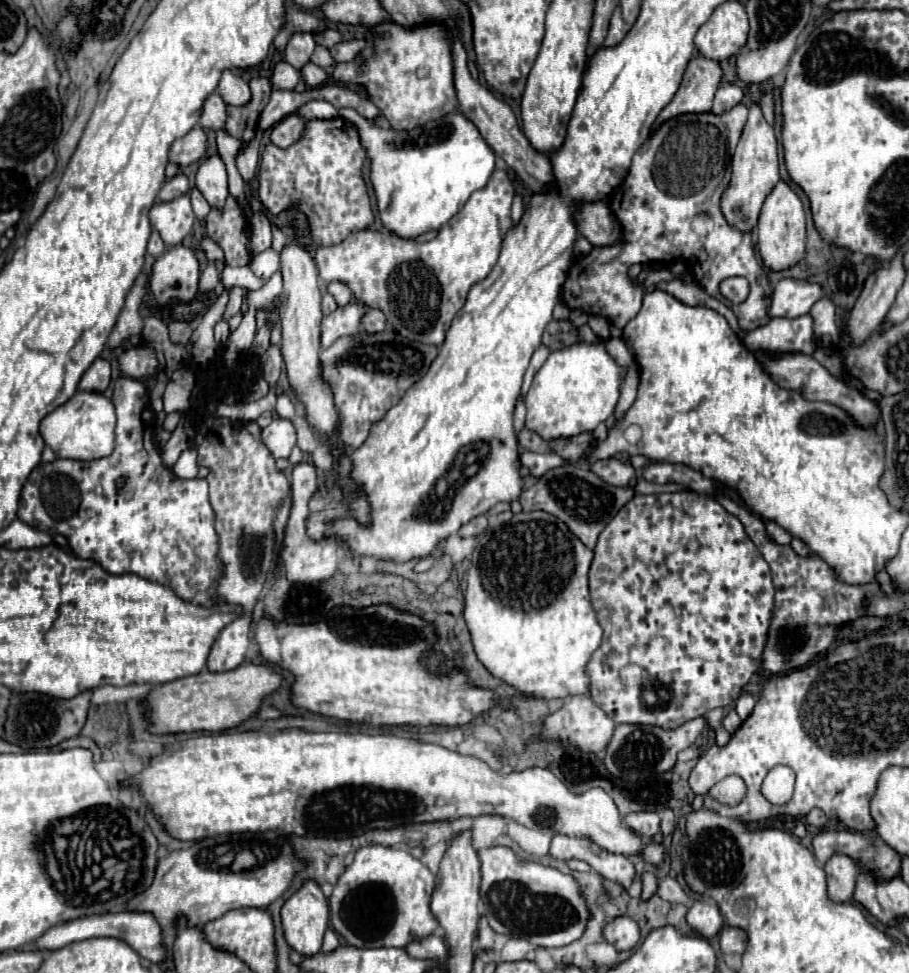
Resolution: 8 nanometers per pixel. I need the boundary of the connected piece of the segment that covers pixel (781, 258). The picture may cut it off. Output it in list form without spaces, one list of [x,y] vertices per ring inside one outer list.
[[[779,181],[779,185],[765,199],[757,231],[759,231],[759,245],[757,245],[759,255],[763,259],[763,265],[769,267],[771,271],[785,271],[797,265],[805,257],[805,211],[801,199],[787,183]]]

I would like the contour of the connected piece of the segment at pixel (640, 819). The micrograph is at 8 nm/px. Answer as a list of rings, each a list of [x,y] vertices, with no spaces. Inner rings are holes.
[[[649,811],[629,813],[623,821],[633,833],[641,835],[647,841],[653,839],[659,833],[659,815],[657,813],[649,813]]]

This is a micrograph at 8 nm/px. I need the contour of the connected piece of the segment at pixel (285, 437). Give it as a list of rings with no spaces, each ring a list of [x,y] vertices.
[[[273,419],[271,425],[267,425],[261,431],[261,441],[269,449],[269,453],[277,457],[289,457],[293,445],[295,445],[295,427],[287,419]]]

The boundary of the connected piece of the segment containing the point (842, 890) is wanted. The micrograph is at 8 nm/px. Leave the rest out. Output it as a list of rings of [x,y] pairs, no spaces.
[[[833,855],[825,865],[827,895],[835,903],[847,903],[853,899],[859,869],[851,857]]]

